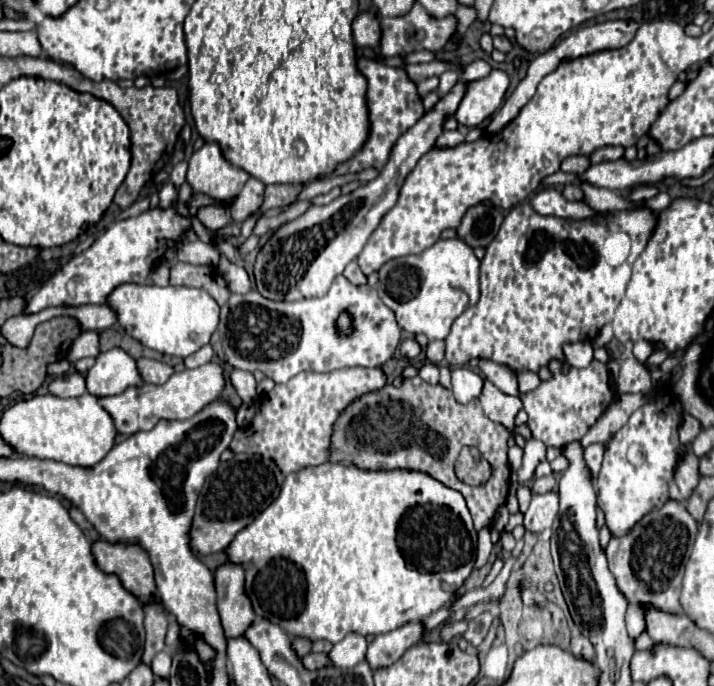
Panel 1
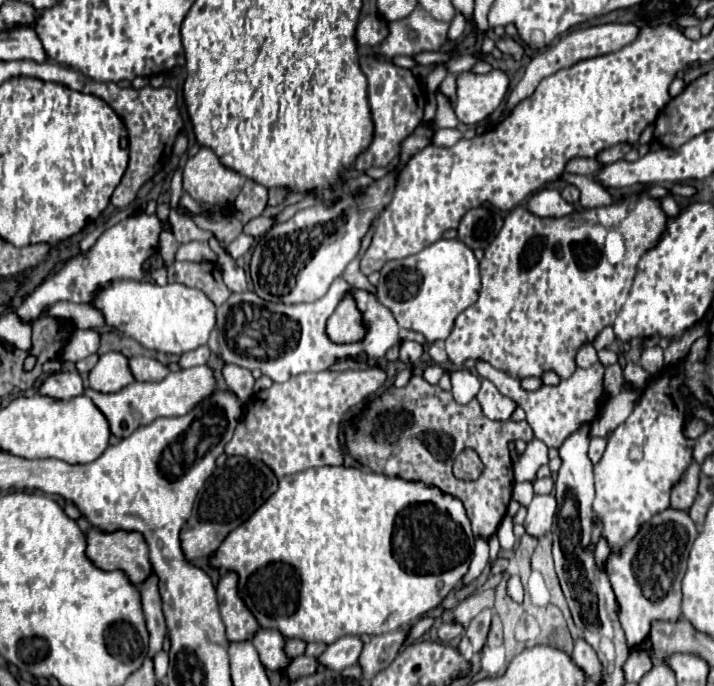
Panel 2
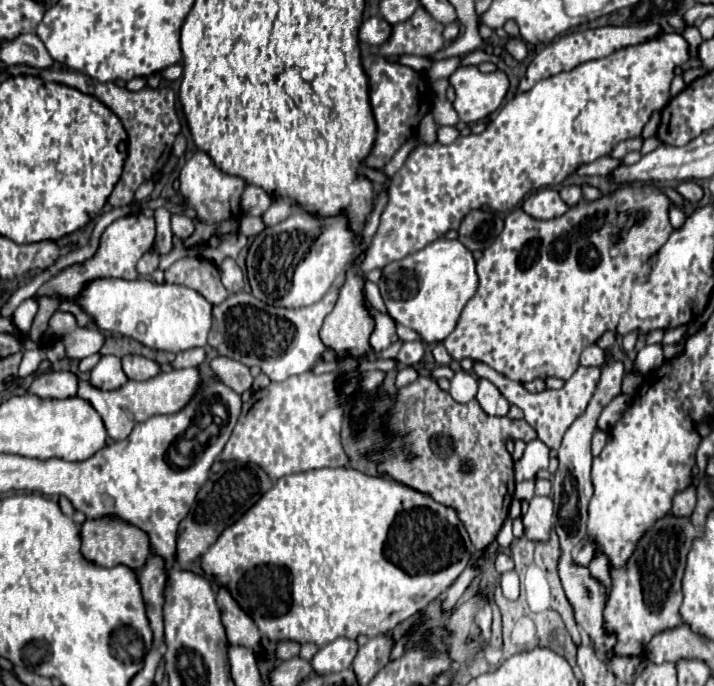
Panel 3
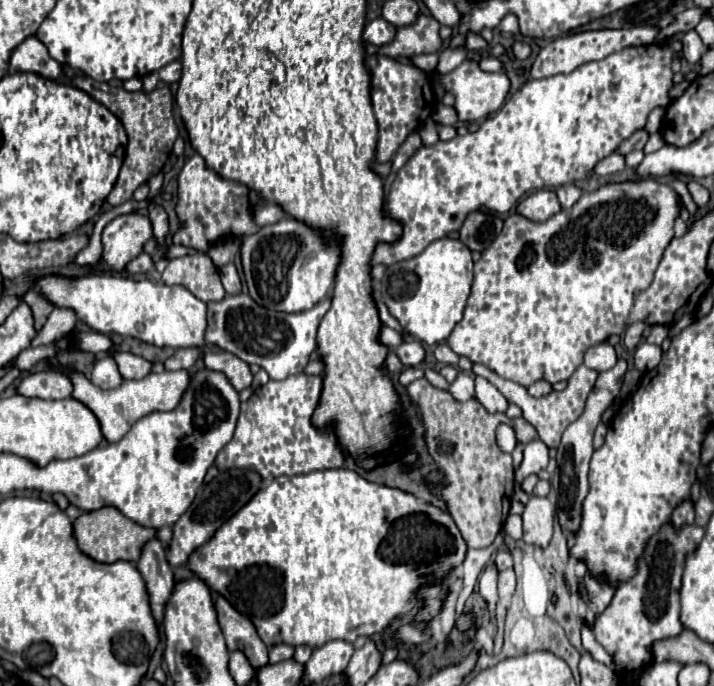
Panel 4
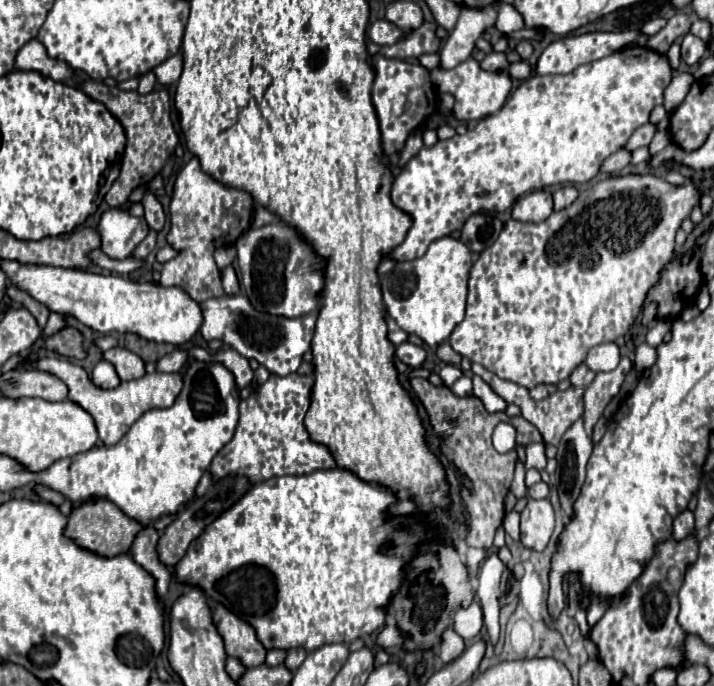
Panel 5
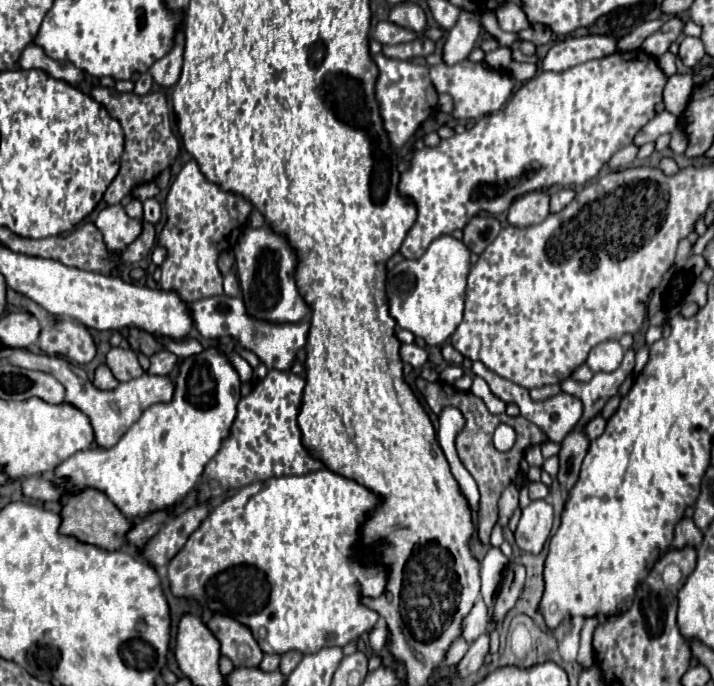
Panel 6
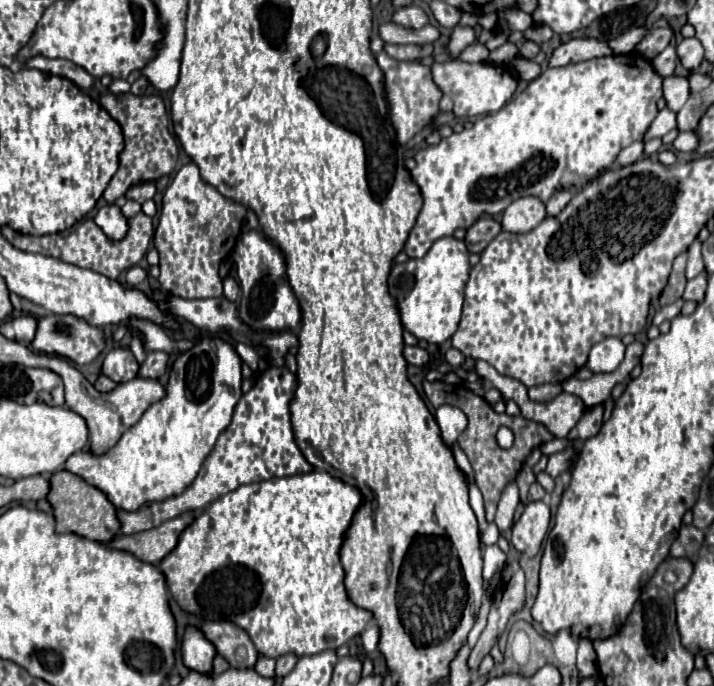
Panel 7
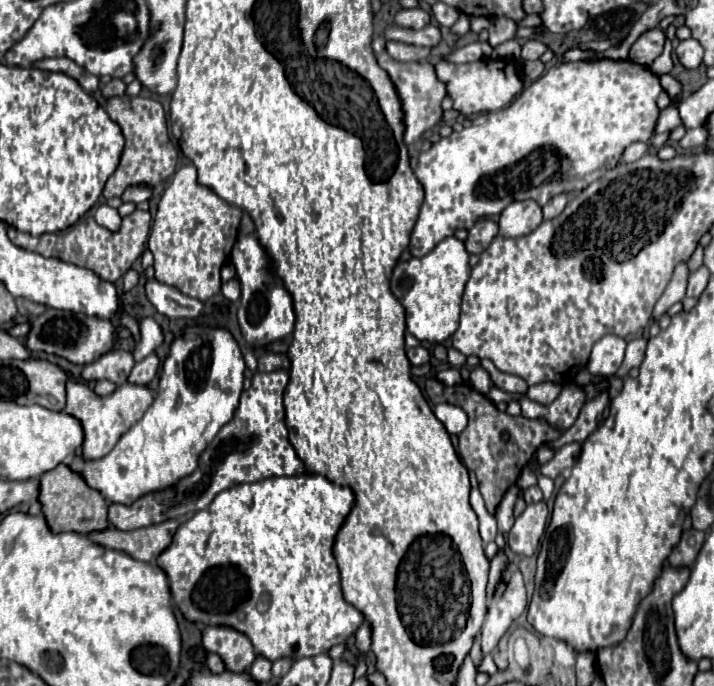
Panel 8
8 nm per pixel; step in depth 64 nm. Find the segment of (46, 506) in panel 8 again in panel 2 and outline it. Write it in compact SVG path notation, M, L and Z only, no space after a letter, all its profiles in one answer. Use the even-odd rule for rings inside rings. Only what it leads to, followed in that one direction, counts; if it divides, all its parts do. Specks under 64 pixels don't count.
M90 528L86 532L86 556L102 570L124 570L132 584L144 582L150 572L148 544L140 532L114 530L102 532Z

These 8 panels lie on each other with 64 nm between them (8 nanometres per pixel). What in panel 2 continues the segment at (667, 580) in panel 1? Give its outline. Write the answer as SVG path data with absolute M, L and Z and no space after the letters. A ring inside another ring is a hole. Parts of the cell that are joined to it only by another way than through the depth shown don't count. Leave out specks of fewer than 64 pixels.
M668 508L644 524L638 534L620 550L620 554L610 554L606 572L618 604L618 620L630 650L648 638L654 620L674 622L680 618L680 580L686 572L688 544L696 540L696 536L698 530L688 512L676 512L674 508Z

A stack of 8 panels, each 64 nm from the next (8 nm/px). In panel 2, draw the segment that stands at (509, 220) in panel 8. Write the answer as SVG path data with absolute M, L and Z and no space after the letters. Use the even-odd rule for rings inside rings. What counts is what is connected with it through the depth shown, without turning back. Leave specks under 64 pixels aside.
M544 188L536 194L532 194L528 198L526 208L536 216L552 216L552 218L560 218L560 216L566 216L572 212L572 206L554 188Z

